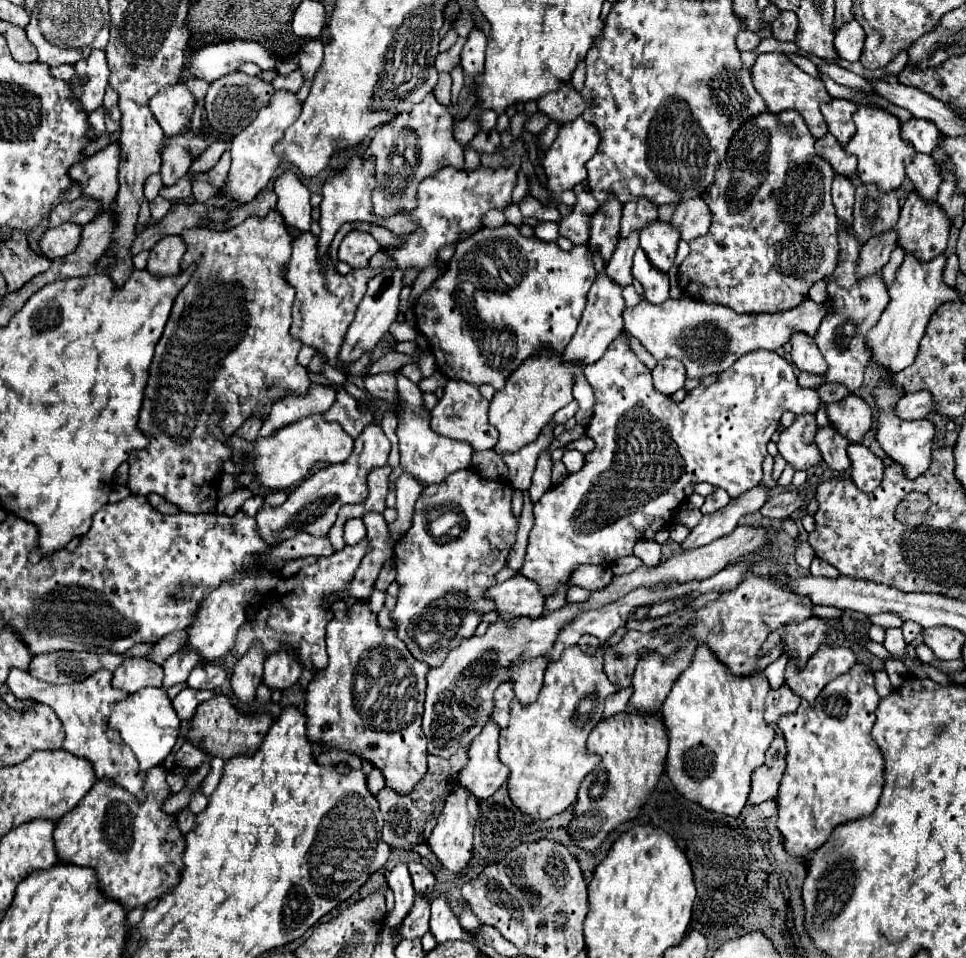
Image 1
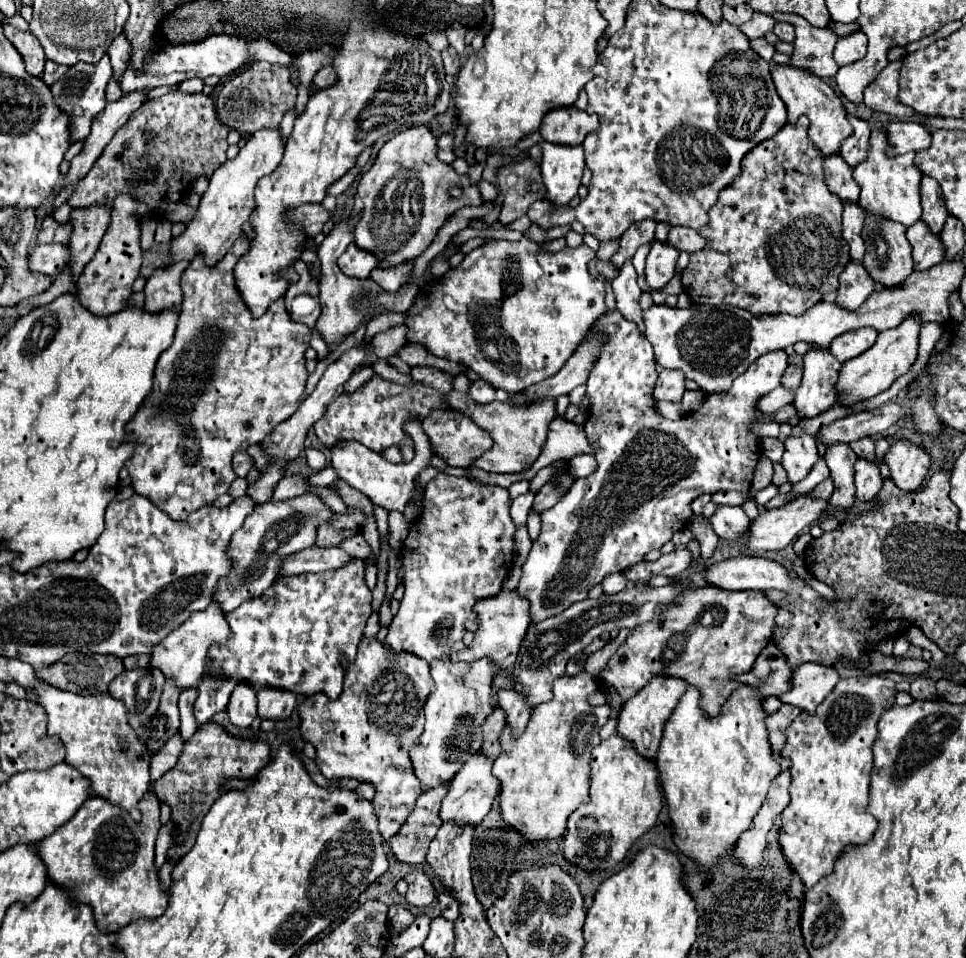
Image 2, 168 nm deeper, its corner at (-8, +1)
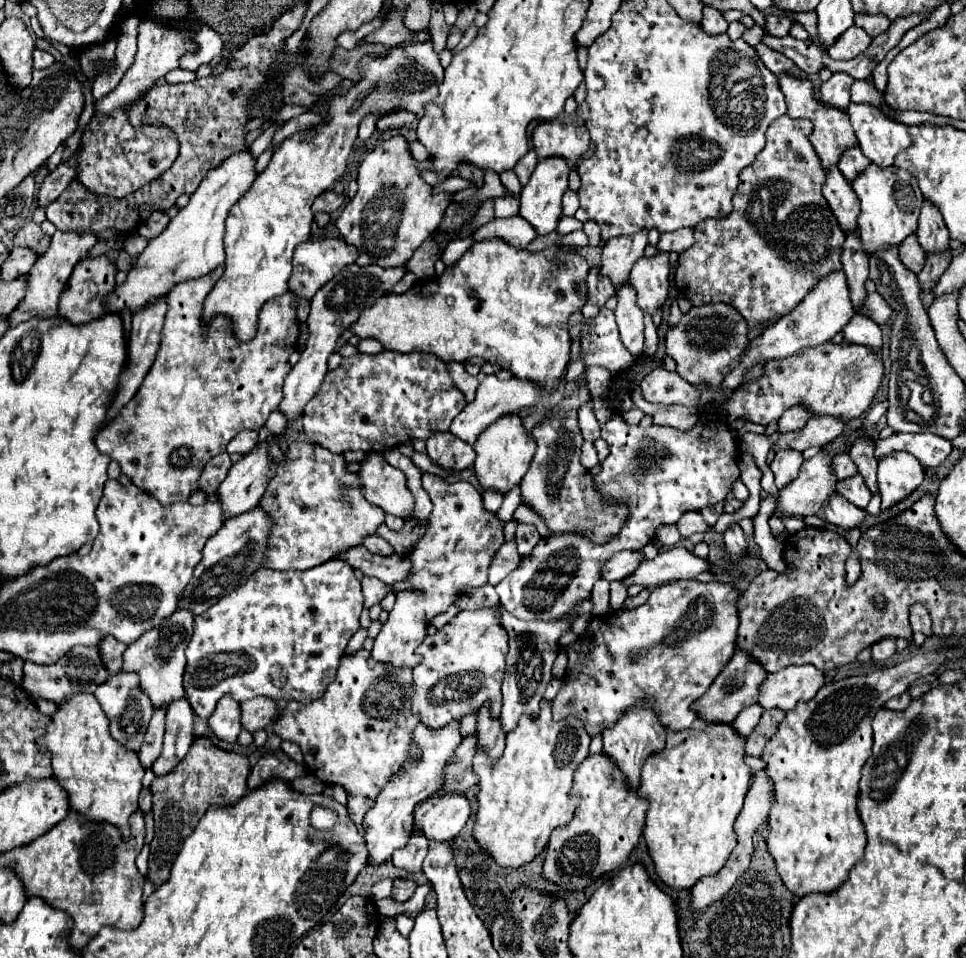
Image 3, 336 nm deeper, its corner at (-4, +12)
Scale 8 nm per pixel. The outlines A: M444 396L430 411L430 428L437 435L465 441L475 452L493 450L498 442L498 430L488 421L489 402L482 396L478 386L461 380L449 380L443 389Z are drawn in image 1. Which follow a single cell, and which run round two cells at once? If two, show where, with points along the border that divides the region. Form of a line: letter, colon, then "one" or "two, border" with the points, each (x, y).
A: one

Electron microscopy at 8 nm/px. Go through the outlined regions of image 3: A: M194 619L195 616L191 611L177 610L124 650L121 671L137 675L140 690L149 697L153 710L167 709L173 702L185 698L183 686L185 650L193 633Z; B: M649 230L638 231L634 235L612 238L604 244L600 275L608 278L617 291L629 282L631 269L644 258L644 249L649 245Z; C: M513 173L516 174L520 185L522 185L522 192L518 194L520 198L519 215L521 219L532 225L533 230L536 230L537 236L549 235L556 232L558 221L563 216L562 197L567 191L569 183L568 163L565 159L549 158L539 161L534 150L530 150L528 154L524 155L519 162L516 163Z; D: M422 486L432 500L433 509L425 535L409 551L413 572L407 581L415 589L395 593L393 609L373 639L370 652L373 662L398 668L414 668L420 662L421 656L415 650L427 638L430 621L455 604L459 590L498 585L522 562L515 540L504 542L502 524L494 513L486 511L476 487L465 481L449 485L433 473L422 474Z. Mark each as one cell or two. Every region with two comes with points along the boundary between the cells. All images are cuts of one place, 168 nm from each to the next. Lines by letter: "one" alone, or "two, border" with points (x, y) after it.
A: one
B: one
C: two, border (540, 161), (531, 172), (523, 188)
D: two, border (504, 542), (491, 557), (487, 583)

